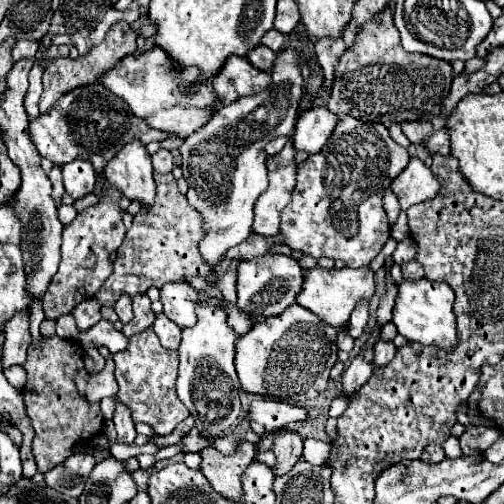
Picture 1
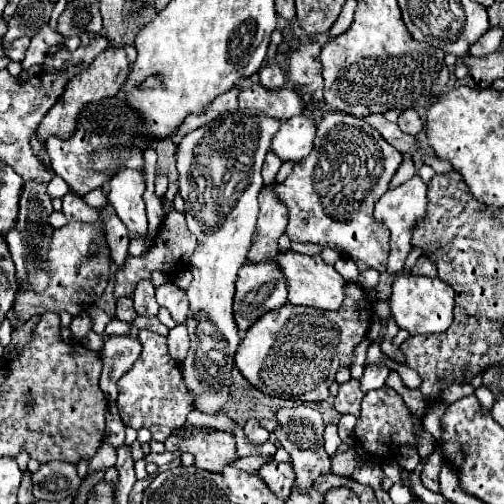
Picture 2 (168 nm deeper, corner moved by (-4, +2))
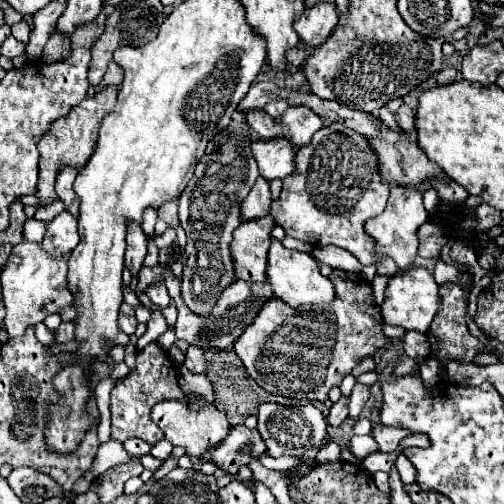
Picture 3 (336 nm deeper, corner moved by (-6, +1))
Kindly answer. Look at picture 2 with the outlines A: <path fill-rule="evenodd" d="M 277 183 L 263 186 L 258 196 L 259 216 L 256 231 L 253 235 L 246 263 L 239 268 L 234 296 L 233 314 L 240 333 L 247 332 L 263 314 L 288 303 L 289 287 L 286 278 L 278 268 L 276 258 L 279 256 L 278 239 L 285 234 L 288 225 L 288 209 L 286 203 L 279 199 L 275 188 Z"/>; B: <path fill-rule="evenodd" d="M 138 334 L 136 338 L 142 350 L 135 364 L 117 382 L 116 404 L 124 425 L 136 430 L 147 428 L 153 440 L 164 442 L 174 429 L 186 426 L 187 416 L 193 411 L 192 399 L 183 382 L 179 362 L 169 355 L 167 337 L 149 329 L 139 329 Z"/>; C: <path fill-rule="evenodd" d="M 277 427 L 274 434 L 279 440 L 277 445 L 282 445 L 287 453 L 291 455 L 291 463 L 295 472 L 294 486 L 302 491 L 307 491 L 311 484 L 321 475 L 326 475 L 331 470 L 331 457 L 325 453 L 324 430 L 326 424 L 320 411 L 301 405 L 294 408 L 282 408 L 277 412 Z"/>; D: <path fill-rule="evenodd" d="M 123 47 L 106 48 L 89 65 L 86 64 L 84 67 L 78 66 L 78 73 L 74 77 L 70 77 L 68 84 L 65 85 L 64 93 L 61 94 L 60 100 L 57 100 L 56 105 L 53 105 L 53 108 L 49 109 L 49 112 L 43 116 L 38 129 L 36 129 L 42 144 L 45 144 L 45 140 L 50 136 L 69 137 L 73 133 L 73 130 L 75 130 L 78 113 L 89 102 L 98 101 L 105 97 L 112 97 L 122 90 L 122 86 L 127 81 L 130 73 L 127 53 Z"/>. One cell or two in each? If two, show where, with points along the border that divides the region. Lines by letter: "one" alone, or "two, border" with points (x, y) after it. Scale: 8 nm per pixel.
A: two, border (247, 260), (253, 263), (275, 260)
B: one
C: one
D: one

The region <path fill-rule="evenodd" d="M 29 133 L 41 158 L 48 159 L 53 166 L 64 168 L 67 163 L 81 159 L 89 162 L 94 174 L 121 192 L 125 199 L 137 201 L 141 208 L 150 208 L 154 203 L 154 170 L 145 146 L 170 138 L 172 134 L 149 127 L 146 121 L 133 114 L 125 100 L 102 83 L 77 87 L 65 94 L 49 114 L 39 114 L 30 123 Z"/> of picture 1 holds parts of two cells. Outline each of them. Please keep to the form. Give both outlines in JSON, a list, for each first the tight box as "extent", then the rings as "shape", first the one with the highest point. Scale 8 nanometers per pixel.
[{"extent":[29,82,172,178],"shape":[[[100,82],[77,87],[65,94],[53,105],[49,114],[39,114],[30,123],[29,133],[41,158],[48,159],[53,166],[64,168],[67,163],[81,159],[82,162],[89,162],[94,174],[100,178],[107,162],[118,155],[125,145],[140,142],[142,146],[147,146],[172,136],[166,131],[149,127],[146,121],[133,114],[125,100]]]},{"extent":[102,142,156,208],"shape":[[[140,142],[125,145],[118,155],[107,162],[102,179],[121,192],[129,201],[137,201],[141,208],[154,203],[156,185],[152,159]]]}]

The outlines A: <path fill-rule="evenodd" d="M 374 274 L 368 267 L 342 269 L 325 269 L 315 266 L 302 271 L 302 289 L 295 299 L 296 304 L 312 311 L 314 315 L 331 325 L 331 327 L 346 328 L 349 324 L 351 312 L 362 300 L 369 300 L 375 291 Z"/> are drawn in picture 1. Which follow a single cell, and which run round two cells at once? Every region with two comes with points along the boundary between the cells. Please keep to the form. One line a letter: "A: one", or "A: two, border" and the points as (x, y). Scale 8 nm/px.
A: one

